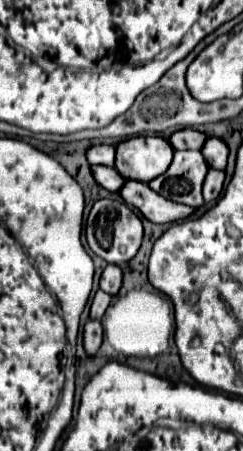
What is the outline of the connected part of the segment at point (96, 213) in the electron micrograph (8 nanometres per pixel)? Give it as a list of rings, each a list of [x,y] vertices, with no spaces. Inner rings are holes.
[[[103,198],[93,204],[85,230],[87,230],[89,248],[109,264],[129,262],[137,254],[141,240],[143,240],[143,226],[141,226],[141,220],[135,214],[135,210],[131,206],[127,206],[125,202],[111,200],[111,198]]]

